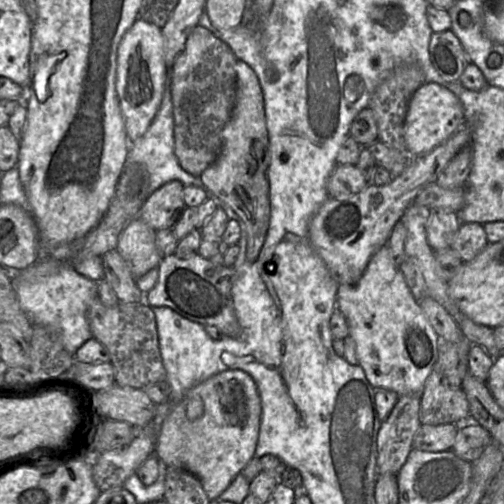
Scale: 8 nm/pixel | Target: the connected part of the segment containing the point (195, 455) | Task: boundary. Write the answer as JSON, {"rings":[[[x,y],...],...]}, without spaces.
{"rings":[[[239,369],[221,372],[189,389],[181,399],[181,401],[165,417],[162,422],[160,434],[158,436],[157,443],[155,446],[155,455],[157,456],[158,460],[162,460],[168,467],[181,468],[196,476],[199,479],[208,499],[217,499],[220,494],[222,494],[227,489],[227,487],[236,477],[236,475],[239,474],[247,465],[247,463],[254,457],[255,448],[259,436],[261,415],[261,399],[258,392],[258,388],[253,378],[245,371]]]}

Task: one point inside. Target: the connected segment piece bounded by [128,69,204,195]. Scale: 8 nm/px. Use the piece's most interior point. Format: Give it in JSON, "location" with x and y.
{"location":[154,150]}

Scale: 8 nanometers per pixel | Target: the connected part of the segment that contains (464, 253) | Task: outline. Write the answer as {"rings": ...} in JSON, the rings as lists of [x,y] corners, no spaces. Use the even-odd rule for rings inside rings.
{"rings":[[[477,222],[461,223],[452,242],[452,248],[464,262],[473,260],[487,245],[484,227]]]}

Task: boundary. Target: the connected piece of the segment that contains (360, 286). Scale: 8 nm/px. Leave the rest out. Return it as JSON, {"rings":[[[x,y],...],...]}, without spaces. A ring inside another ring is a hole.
{"rings":[[[388,245],[381,247],[369,260],[360,279],[353,284],[339,284],[336,307],[345,316],[349,336],[356,344],[356,356],[369,383],[375,388],[394,391],[399,396],[421,394],[438,359],[438,335],[411,293],[404,275],[390,256]]]}

